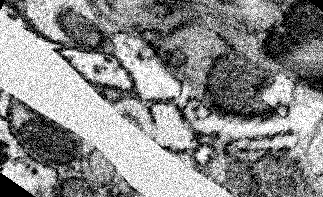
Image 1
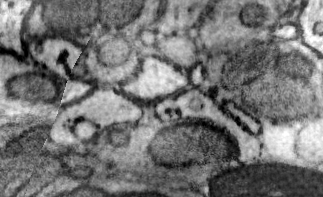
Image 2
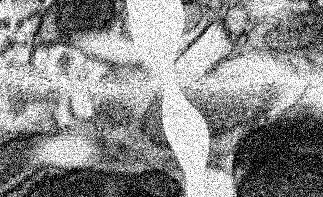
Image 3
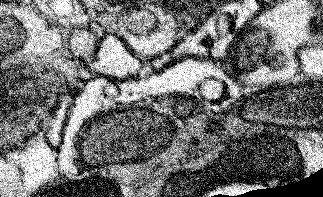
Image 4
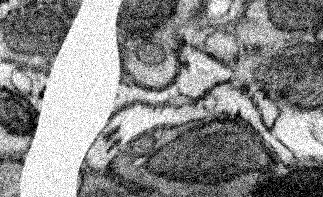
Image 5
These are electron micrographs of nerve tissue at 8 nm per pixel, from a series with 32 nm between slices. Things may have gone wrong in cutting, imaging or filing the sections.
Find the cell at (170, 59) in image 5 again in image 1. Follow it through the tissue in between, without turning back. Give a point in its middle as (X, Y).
(143, 115)

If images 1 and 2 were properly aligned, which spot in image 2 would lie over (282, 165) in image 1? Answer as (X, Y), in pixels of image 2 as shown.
(265, 111)

